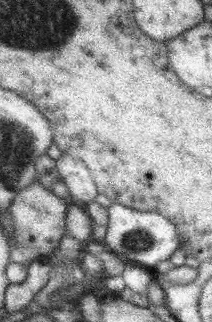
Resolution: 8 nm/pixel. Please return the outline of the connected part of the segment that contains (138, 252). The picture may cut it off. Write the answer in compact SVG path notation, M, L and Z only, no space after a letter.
M111 204L106 210L108 223L102 245L121 260L132 260L153 269L156 263L170 258L174 252L182 247L176 226L160 213L142 212L119 204Z

